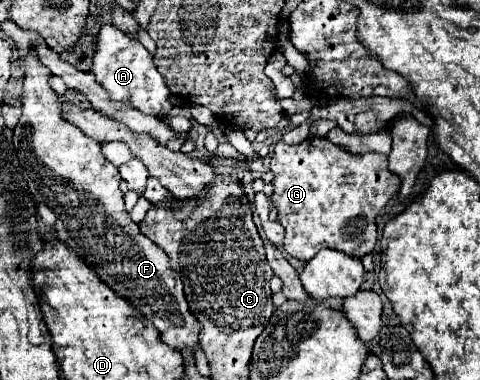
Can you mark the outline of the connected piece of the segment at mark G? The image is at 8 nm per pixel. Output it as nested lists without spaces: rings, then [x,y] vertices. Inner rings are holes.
[[[309,137],[299,145],[285,145],[279,141],[275,145],[269,169],[275,173],[273,201],[279,211],[279,223],[285,227],[283,249],[301,261],[309,261],[323,247],[333,247],[353,257],[363,257],[371,253],[377,243],[377,223],[375,217],[399,191],[399,175],[391,173],[387,167],[387,155],[383,153],[363,153],[353,155],[345,147],[329,143],[325,137]]]

